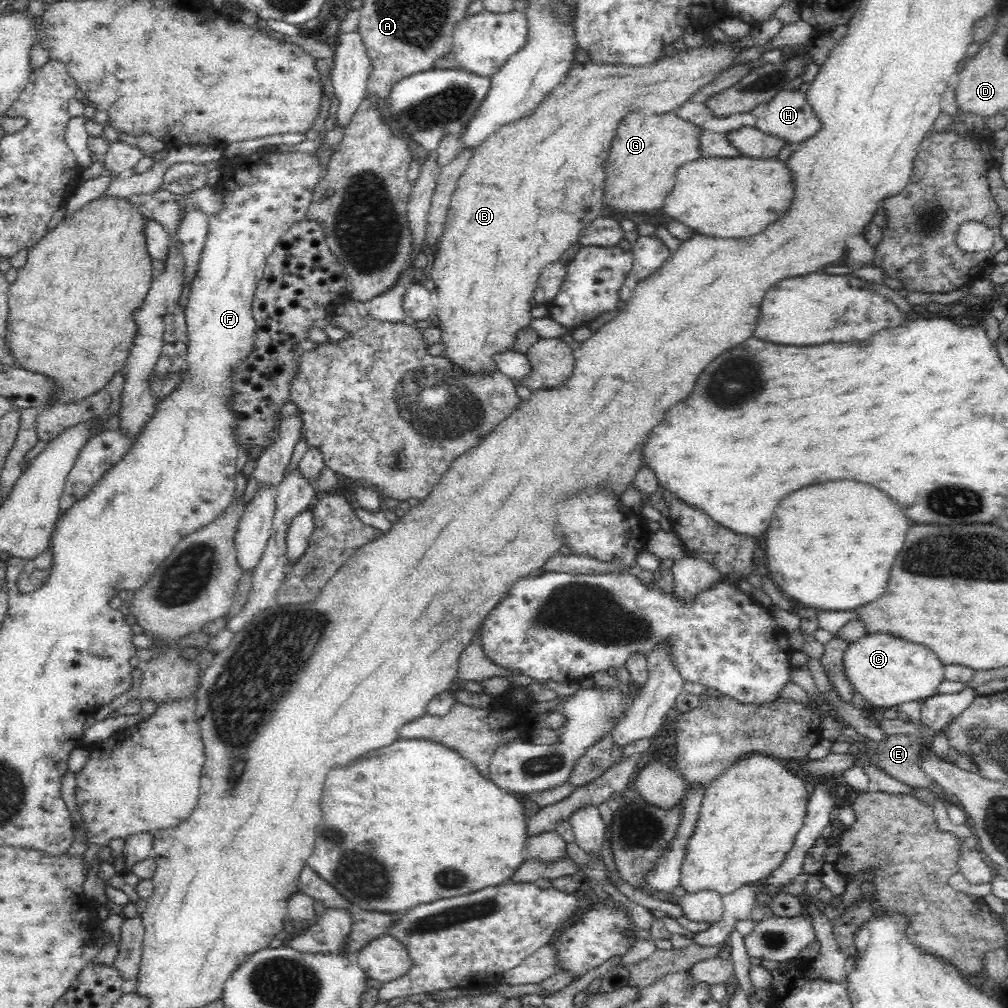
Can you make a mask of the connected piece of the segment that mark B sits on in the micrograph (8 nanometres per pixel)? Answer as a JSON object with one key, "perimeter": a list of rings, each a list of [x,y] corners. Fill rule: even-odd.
{"perimeter":[[[716,42],[716,46],[704,46],[687,48],[679,51],[672,56],[664,55],[660,62],[652,64],[652,66],[600,66],[600,64],[576,63],[571,67],[568,75],[565,76],[563,82],[554,86],[553,90],[545,96],[544,101],[534,110],[532,114],[525,115],[524,118],[518,118],[508,122],[499,130],[485,139],[485,142],[477,146],[473,150],[472,160],[466,168],[466,172],[460,176],[458,180],[458,188],[452,194],[452,204],[448,210],[448,218],[444,222],[444,234],[440,238],[438,250],[434,248],[434,264],[430,270],[430,278],[436,284],[434,295],[434,307],[432,318],[438,318],[438,328],[442,332],[442,339],[438,343],[444,346],[444,358],[456,365],[456,368],[464,370],[464,373],[470,373],[472,376],[487,377],[498,371],[495,363],[496,356],[500,353],[506,353],[512,350],[512,346],[516,346],[516,337],[519,330],[527,327],[532,322],[532,298],[539,281],[540,273],[546,264],[559,261],[562,254],[574,244],[579,242],[578,236],[582,232],[582,228],[586,224],[590,224],[594,218],[600,216],[602,210],[602,188],[604,188],[604,174],[598,174],[604,170],[604,162],[608,158],[610,152],[610,142],[614,138],[616,128],[620,121],[632,111],[654,112],[656,114],[666,114],[666,112],[674,112],[678,107],[687,101],[691,101],[692,96],[698,93],[703,86],[712,83],[723,71],[734,65],[735,57],[744,48],[734,47],[731,43]]]}

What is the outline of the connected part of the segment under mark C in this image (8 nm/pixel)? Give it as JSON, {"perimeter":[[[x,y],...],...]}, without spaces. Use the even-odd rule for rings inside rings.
{"perimeter":[[[889,632],[867,634],[860,640],[850,643],[846,652],[843,654],[843,665],[848,681],[852,684],[855,691],[858,691],[865,698],[869,708],[895,708],[904,702],[914,702],[935,696],[938,694],[939,686],[945,680],[943,671],[944,664],[936,658],[932,650],[918,642],[910,642],[906,638]]]}

